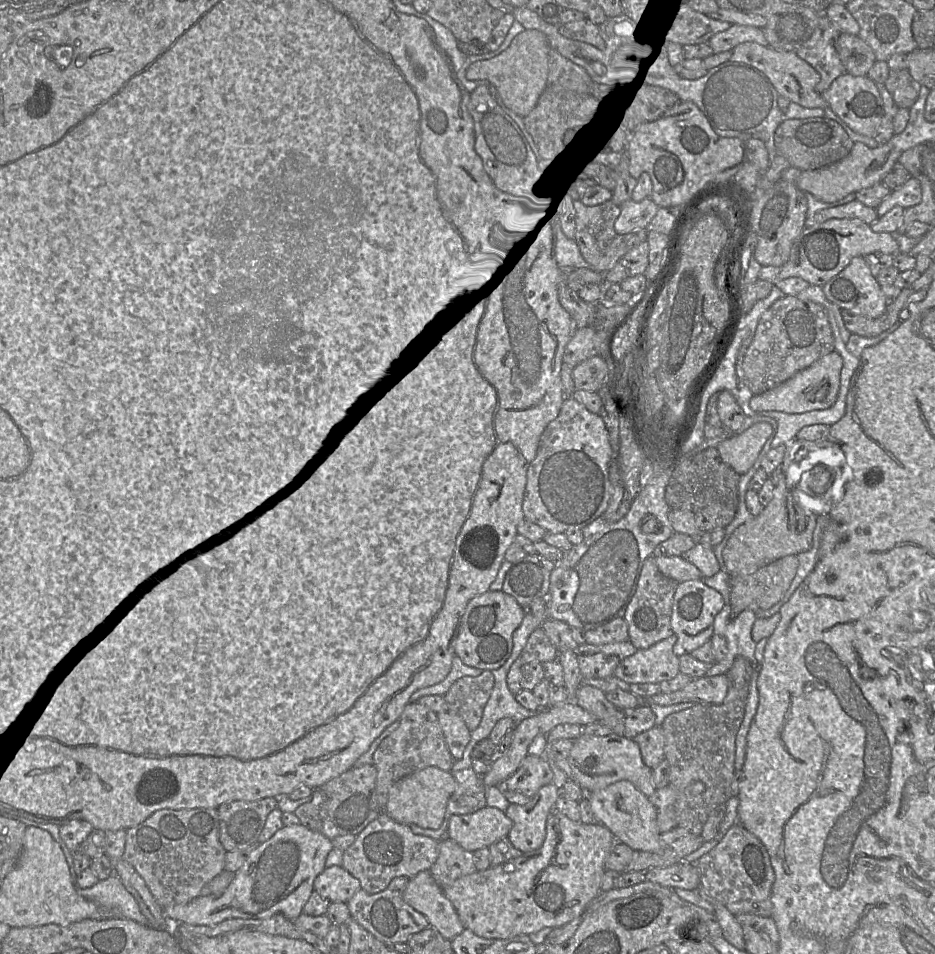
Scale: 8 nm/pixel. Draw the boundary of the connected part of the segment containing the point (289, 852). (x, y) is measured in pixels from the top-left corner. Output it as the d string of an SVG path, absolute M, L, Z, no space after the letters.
M302 824L283 826L248 856L235 877L220 896L198 896L186 904L164 908L174 924L217 925L233 918L265 919L282 914L296 919L314 891L315 878L326 868L325 861L333 849L332 840Z

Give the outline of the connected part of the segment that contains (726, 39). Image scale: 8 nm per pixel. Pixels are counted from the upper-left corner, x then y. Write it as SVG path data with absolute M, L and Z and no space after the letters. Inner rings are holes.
M732 24L727 30L715 34L709 39L713 54L733 50L743 42L756 42L762 46L769 46L761 28Z

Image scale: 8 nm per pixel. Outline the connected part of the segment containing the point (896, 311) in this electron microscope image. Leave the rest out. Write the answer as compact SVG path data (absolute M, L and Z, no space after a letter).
M913 287L902 289L896 299L887 305L884 313L877 318L868 318L848 309L841 309L844 326L851 334L864 337L878 336L899 319L905 301L913 292L915 292Z

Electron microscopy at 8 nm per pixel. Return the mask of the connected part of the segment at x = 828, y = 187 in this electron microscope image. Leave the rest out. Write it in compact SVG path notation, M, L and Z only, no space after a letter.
M855 142L844 158L818 169L802 171L795 184L801 191L811 193L820 201L835 202L850 193L880 183L897 162L900 154L900 151L887 143L870 148L864 143Z

